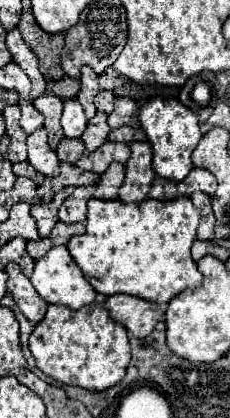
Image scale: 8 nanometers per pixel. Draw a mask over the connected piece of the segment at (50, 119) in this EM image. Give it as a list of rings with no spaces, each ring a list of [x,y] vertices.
[[[42,95],[32,101],[34,107],[46,117],[46,131],[48,131],[48,143],[50,149],[56,149],[58,143],[64,139],[64,131],[60,125],[60,115],[62,115],[62,99],[56,95]]]

